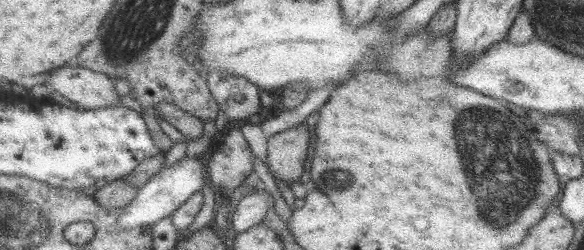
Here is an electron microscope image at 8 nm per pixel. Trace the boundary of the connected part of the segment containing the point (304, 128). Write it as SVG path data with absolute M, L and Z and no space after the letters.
M304 121L300 126L284 129L268 138L270 172L286 182L301 182L310 154L310 130Z

